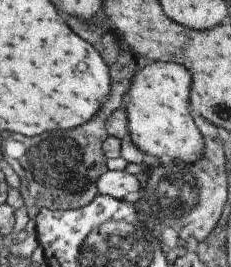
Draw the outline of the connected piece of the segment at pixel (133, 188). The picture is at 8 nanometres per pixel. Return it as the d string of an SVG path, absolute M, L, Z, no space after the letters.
M106 171L96 181L100 195L108 195L116 200L124 200L127 204L135 204L142 199L138 180L124 171Z

